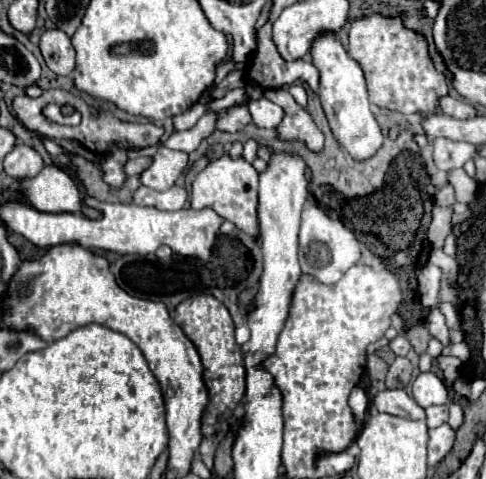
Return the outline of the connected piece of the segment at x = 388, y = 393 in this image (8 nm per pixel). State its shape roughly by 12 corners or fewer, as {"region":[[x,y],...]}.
{"region":[[385,389],[371,399],[381,413],[425,419],[404,389]]}

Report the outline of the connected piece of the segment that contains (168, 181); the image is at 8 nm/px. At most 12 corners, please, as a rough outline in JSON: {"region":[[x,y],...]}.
{"region":[[159,147],[139,175],[141,185],[167,191],[187,169],[187,153]]}

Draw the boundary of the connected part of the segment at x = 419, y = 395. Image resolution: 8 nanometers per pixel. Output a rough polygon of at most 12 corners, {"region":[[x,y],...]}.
{"region":[[435,373],[413,381],[413,399],[421,407],[449,403],[447,387]]}

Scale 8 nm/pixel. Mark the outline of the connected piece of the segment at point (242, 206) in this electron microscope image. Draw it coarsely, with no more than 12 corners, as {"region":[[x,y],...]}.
{"region":[[213,159],[193,181],[191,207],[211,207],[257,235],[257,171]]}

